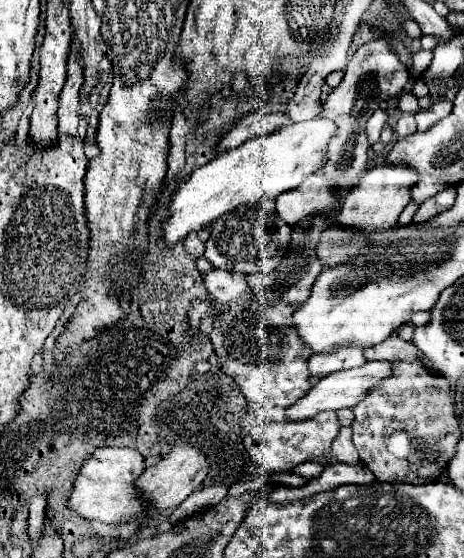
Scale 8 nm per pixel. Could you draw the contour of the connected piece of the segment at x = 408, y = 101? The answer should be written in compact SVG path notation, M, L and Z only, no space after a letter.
M402 91L400 97L398 97L398 107L402 111L414 113L414 111L418 111L418 97L412 91Z

